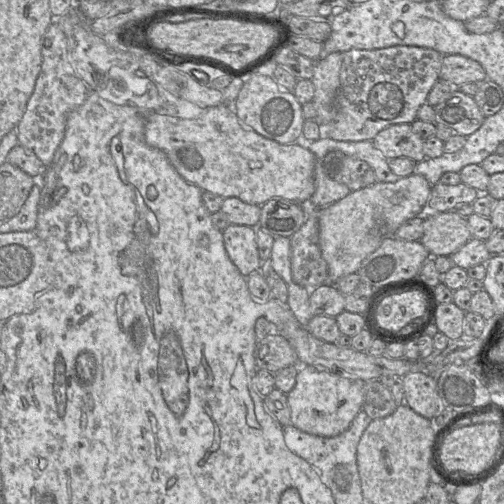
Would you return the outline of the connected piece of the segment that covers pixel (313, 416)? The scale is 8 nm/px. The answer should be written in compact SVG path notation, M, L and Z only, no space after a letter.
M311 365L299 366L294 388L287 393L291 425L309 434L334 437L345 430L363 408L367 382Z

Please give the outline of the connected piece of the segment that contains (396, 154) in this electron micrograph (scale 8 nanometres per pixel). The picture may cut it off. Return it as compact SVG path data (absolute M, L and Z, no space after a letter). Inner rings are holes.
M411 124L391 125L380 131L372 141L388 160L410 158L418 163L425 159L424 140L414 133Z

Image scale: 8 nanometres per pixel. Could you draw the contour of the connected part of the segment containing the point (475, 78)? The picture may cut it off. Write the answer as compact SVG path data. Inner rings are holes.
M453 54L444 56L439 79L461 86L470 82L483 82L487 79L487 74L477 61Z

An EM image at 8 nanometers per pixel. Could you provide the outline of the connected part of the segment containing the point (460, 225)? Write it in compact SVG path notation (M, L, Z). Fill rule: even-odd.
M455 212L424 214L424 233L420 240L432 257L451 256L472 239L467 217Z

